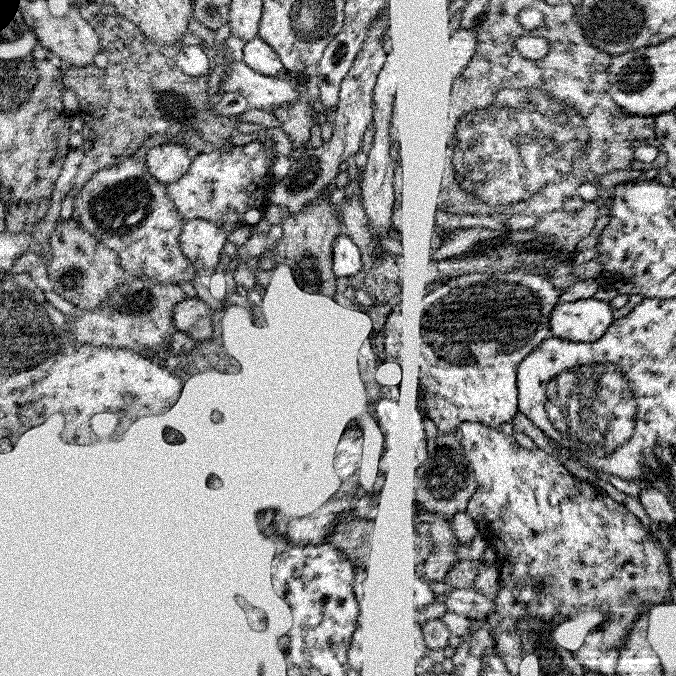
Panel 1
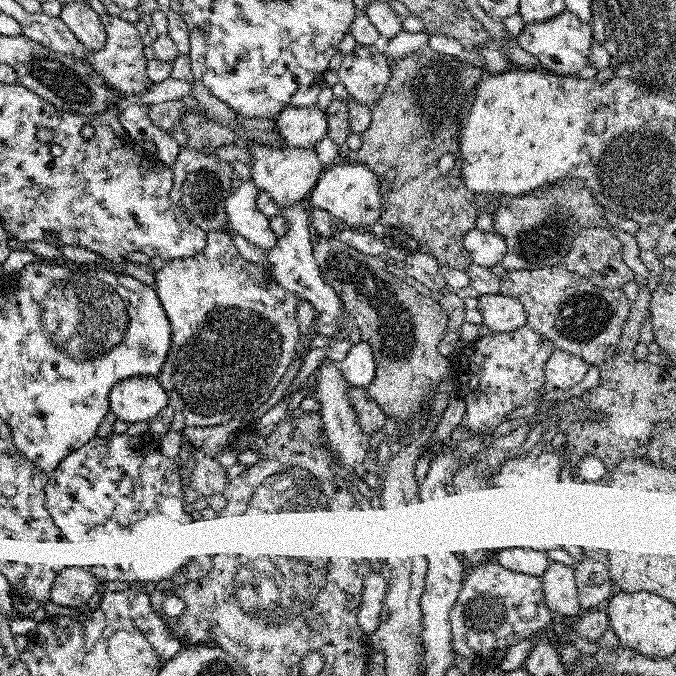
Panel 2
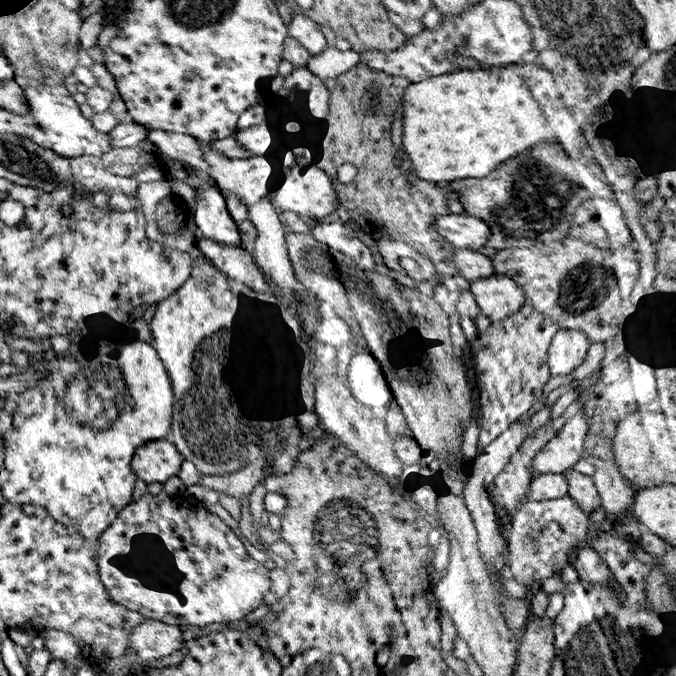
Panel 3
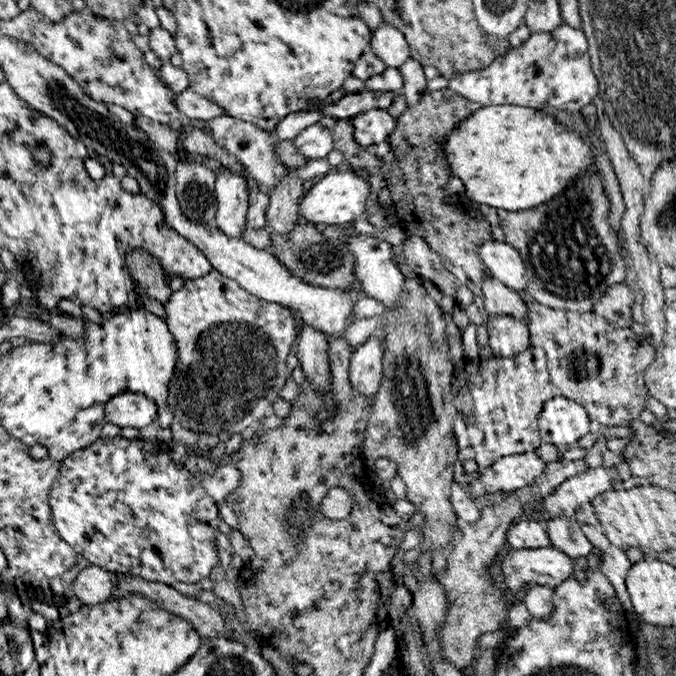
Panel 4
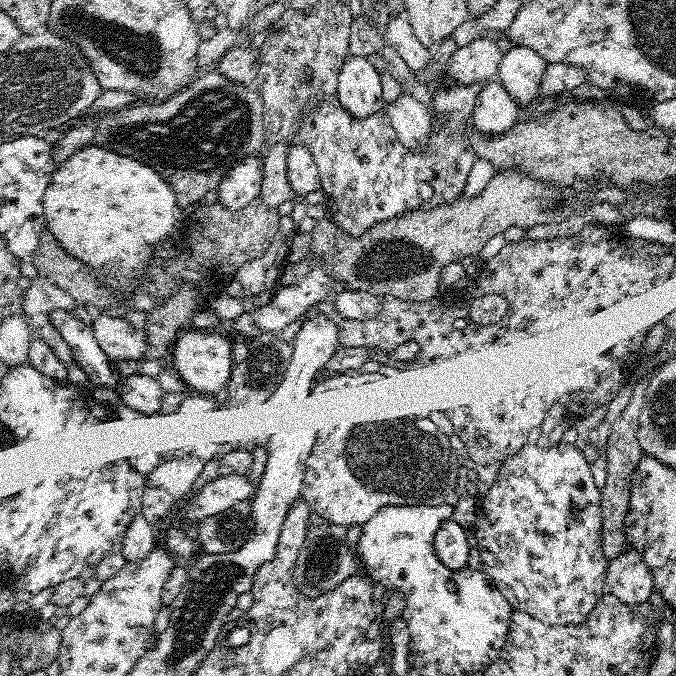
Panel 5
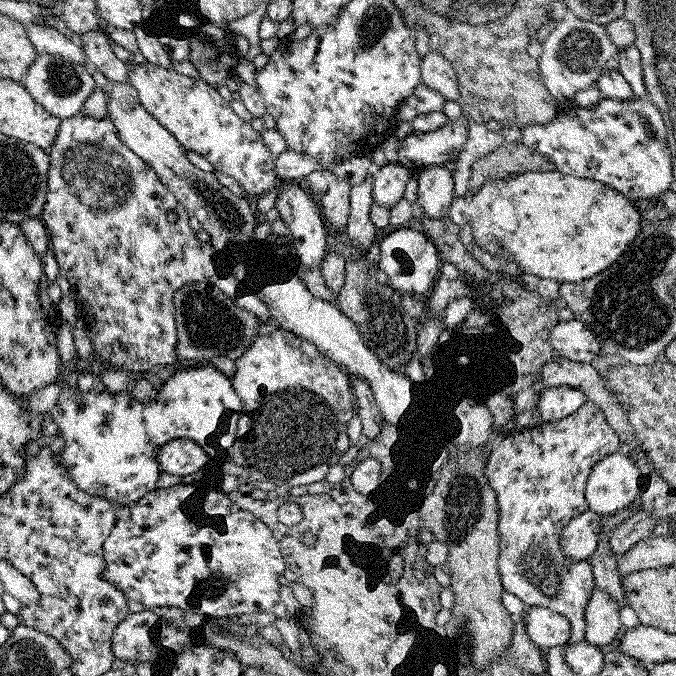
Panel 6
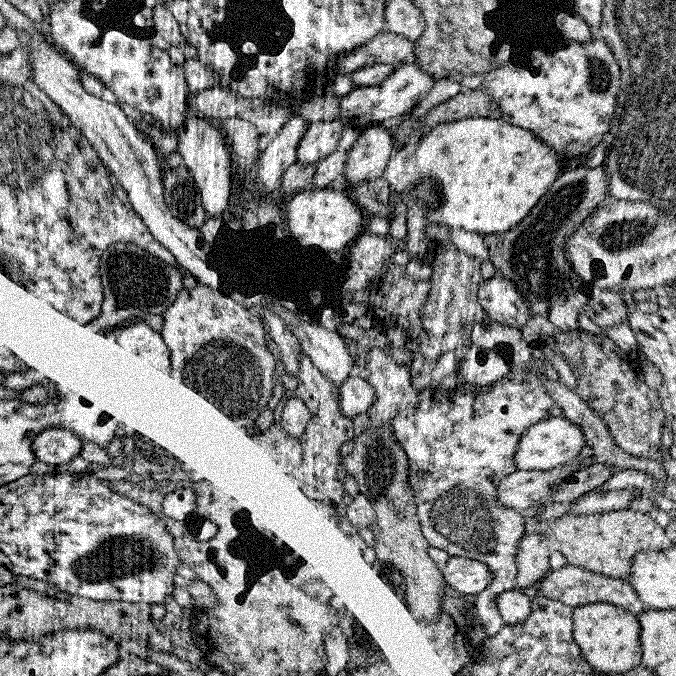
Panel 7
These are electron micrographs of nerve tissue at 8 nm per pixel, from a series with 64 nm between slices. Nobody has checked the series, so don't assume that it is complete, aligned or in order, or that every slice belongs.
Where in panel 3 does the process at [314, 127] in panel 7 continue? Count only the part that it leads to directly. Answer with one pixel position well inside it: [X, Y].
[262, 139]

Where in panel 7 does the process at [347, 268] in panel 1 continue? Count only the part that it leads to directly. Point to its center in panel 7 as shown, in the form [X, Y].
[356, 396]

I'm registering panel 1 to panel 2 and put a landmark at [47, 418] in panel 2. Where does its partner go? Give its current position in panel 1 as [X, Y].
[670, 339]

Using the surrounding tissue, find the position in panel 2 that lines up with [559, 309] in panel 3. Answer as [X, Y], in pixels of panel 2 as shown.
[558, 332]

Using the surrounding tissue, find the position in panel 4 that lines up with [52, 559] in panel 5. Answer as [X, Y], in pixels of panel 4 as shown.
[205, 29]

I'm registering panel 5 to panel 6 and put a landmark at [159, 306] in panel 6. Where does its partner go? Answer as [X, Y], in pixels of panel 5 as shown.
[329, 613]

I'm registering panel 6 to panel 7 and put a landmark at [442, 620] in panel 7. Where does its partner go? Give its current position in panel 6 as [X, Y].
[513, 675]

